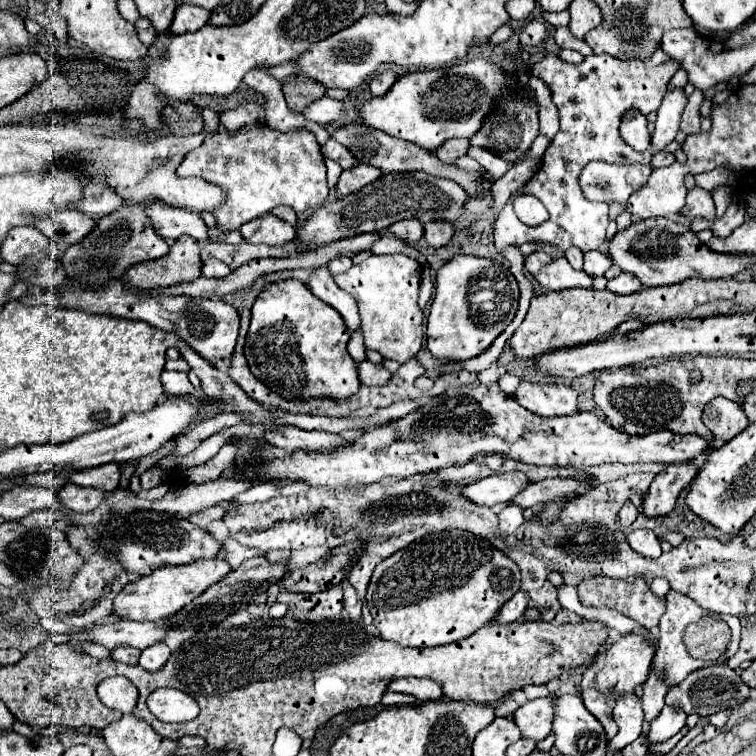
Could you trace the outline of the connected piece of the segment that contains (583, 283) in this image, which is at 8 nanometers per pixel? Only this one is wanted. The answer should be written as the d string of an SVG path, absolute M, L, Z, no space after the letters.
M565 257L553 261L551 265L543 267L535 279L547 289L547 291L563 291L571 287L593 287L593 279L577 269L571 269L571 265L565 261Z

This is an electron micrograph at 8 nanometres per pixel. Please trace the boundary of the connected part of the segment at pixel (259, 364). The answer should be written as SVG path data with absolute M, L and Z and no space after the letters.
M287 279L269 285L251 309L251 327L247 333L245 343L245 359L249 363L251 373L267 385L277 395L285 397L287 401L311 401L311 399L333 399L335 403L347 401L353 393L359 391L359 375L357 363L347 353L349 331L343 325L343 317L329 307L327 303L319 301L301 281Z

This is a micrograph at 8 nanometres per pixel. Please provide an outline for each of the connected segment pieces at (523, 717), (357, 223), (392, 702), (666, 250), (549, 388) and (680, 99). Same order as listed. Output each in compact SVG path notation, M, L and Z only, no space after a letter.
M543 697L527 701L515 711L515 723L523 737L541 741L551 733L551 721L555 719L555 699Z
M423 171L383 173L377 181L369 183L361 191L319 207L307 221L303 221L297 227L297 239L301 239L311 247L321 247L361 233L383 233L387 231L389 225L403 219L419 219L421 223L429 221L455 223L461 217L461 211L467 201L469 201L467 191L451 179L433 177Z
M387 691L381 699L383 705L389 705L389 707L401 707L401 705L415 705L417 699L411 697L411 695L403 695L403 693L393 693L393 691Z
M665 217L643 219L639 223L629 225L609 241L609 253L613 263L627 273L639 277L645 287L661 287L681 283L685 279L721 279L733 277L741 271L755 269L755 257L731 257L723 253L711 251L705 243L697 239L697 235L681 223L675 223Z
M521 381L515 399L525 409L541 417L571 415L577 411L577 391L561 383L535 383Z
M669 89L665 93L661 107L657 109L657 123L655 123L655 131L651 139L653 149L661 151L675 139L685 105L687 105L687 95L683 89Z

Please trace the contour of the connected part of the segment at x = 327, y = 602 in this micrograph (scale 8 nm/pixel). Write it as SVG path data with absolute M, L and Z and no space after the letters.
M339 587L327 589L323 593L279 593L277 603L289 607L291 617L299 621L325 621L339 619L343 611L343 593Z

